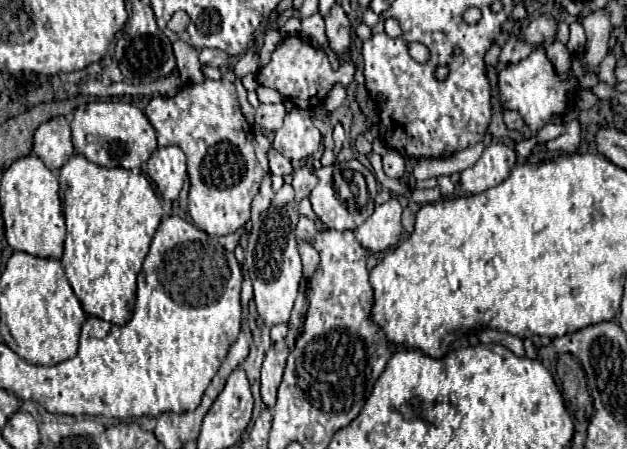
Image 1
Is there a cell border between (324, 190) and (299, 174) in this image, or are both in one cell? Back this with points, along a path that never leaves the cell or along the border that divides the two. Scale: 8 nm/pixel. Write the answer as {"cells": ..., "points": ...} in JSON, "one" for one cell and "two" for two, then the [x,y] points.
{"cells":"two","points":[[309,198],[312,189],[314,189],[314,187],[316,187],[316,185],[318,184],[318,176],[316,175],[318,165]]}

